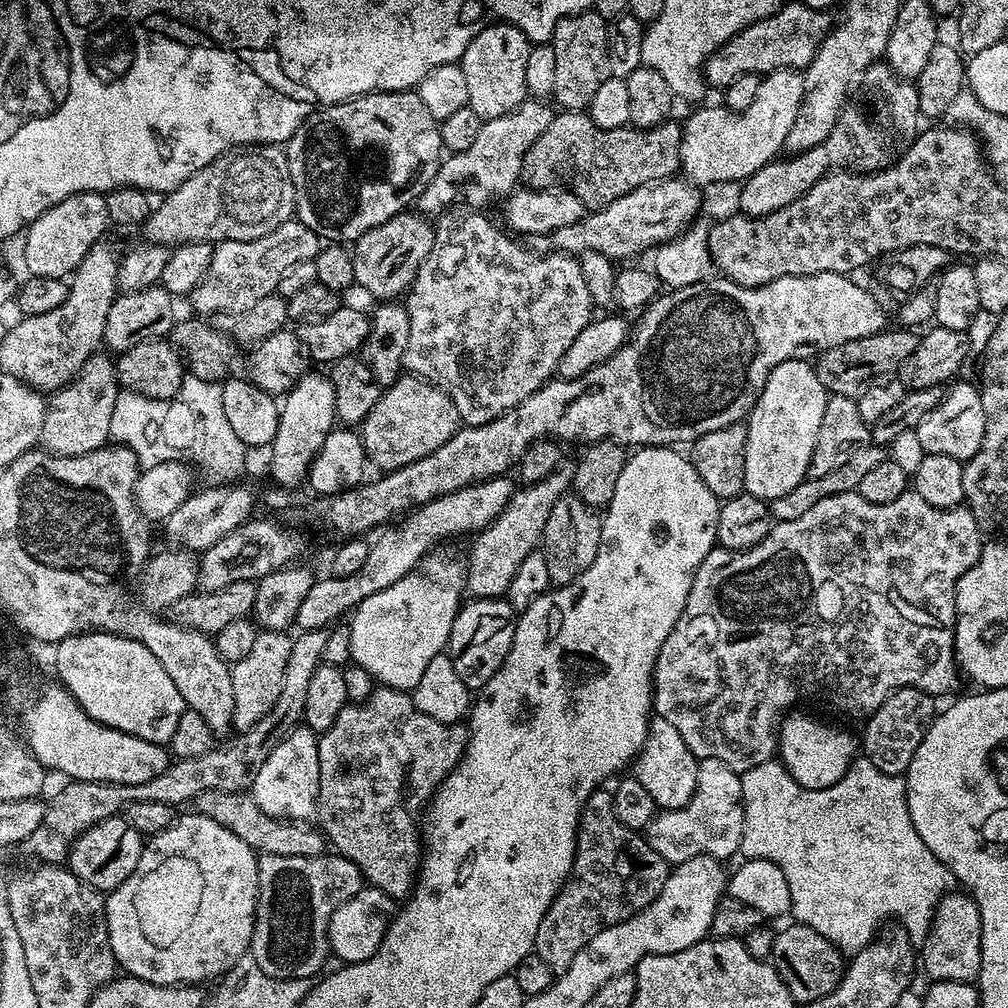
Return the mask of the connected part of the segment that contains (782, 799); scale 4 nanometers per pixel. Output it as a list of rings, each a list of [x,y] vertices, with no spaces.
[[[857,758],[853,760],[842,779],[834,782],[834,786],[803,788],[789,774],[783,764],[775,759],[770,759],[750,770],[741,772],[740,781],[742,782],[742,802],[744,803],[744,825],[742,826],[739,855],[744,860],[769,860],[774,862],[774,866],[778,866],[778,870],[782,870],[782,875],[786,877],[786,886],[790,886],[790,902],[792,903],[790,916],[795,923],[805,924],[818,930],[818,934],[822,934],[822,938],[826,938],[834,947],[839,948],[841,953],[855,954],[877,939],[879,932],[876,931],[879,930],[880,923],[893,916],[894,919],[900,920],[899,927],[913,945],[923,945],[932,925],[936,907],[940,905],[942,897],[953,891],[954,881],[952,871],[941,860],[934,858],[934,850],[930,850],[930,846],[926,846],[926,842],[922,842],[922,838],[918,838],[918,830],[914,830],[914,822],[910,818],[908,809],[908,785],[904,776],[882,774],[882,770],[878,770],[878,766],[874,766],[874,762]]]

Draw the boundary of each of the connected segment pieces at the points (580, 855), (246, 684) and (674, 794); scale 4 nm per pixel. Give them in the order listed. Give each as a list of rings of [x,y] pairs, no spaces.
[[[597,790],[590,794],[580,815],[576,831],[576,857],[568,881],[552,899],[538,926],[535,952],[554,974],[567,970],[574,954],[602,930],[637,916],[662,890],[670,871],[667,860],[633,828],[622,826],[614,814],[612,792]]]
[[[257,631],[254,646],[250,654],[235,661],[231,665],[234,686],[234,714],[232,727],[243,730],[254,726],[278,702],[278,694],[282,694],[282,678],[286,678],[286,662],[290,659],[290,646],[293,637],[287,631]]]
[[[656,718],[649,723],[648,737],[634,761],[634,778],[650,790],[657,809],[684,808],[696,789],[698,761],[690,746],[682,742],[682,734],[670,726],[670,722]]]

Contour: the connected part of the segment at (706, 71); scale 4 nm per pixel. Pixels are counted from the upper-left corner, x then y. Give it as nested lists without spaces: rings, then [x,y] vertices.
[[[803,2],[788,4],[785,8],[784,5],[777,7],[774,14],[770,14],[750,26],[746,26],[746,30],[734,34],[734,38],[730,38],[725,44],[721,44],[717,52],[710,54],[710,58],[704,63],[702,69],[707,87],[709,89],[717,88],[717,90],[723,90],[727,88],[730,81],[736,79],[738,76],[744,75],[745,72],[767,74],[769,72],[775,72],[777,68],[795,68],[797,70],[807,68],[810,59],[808,36],[820,38],[829,31],[830,20],[828,24],[828,15],[829,13],[827,11],[818,8],[808,8]]]

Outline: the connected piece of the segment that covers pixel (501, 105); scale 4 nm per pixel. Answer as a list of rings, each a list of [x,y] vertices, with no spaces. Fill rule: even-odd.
[[[503,22],[488,24],[472,39],[470,46],[466,46],[458,63],[466,78],[468,108],[474,110],[474,114],[478,114],[478,118],[485,121],[502,118],[502,114],[510,114],[510,110],[517,108],[523,100],[529,99],[526,86],[526,57],[529,56],[532,46],[532,41],[526,38],[526,34],[522,34],[522,30],[518,30],[518,26]]]

